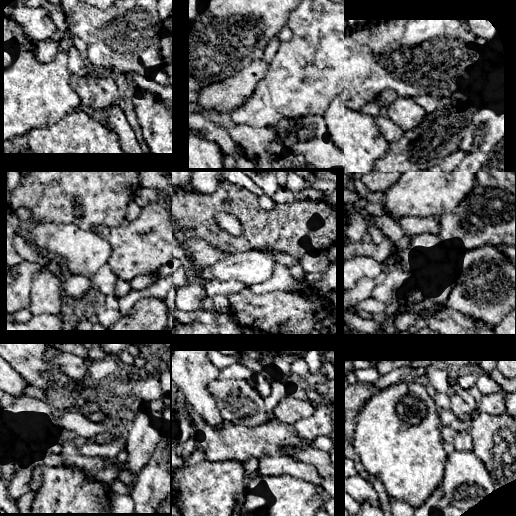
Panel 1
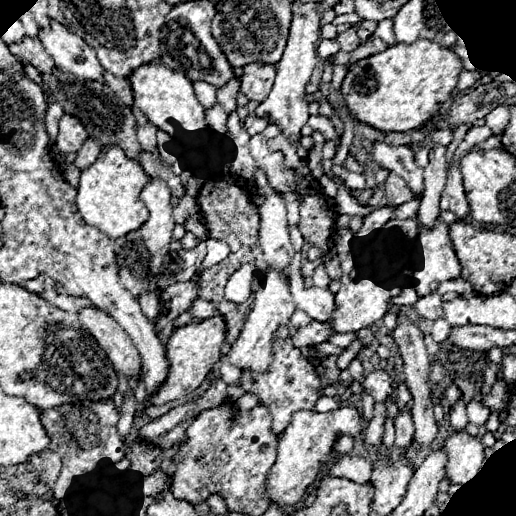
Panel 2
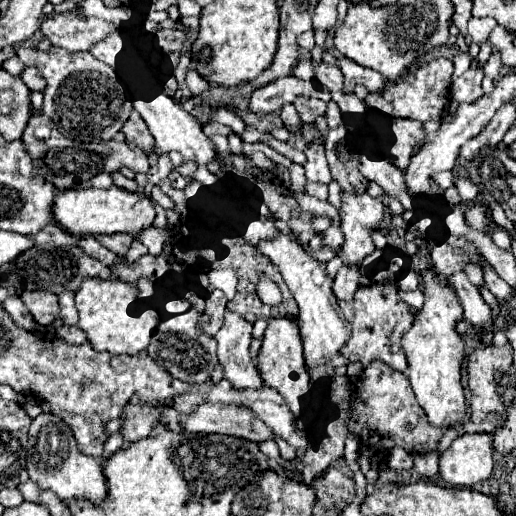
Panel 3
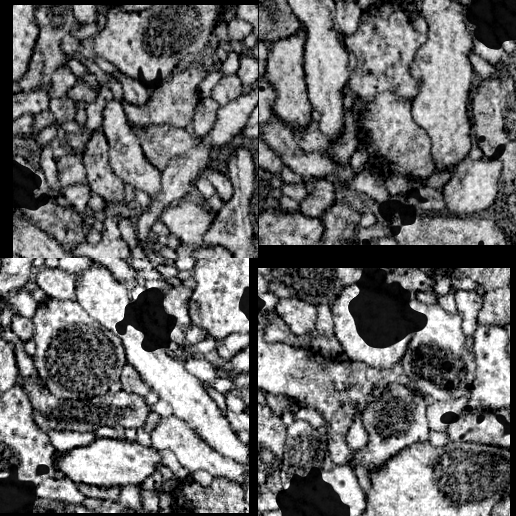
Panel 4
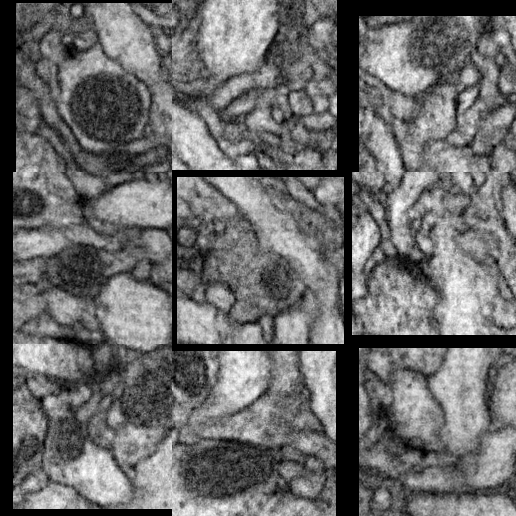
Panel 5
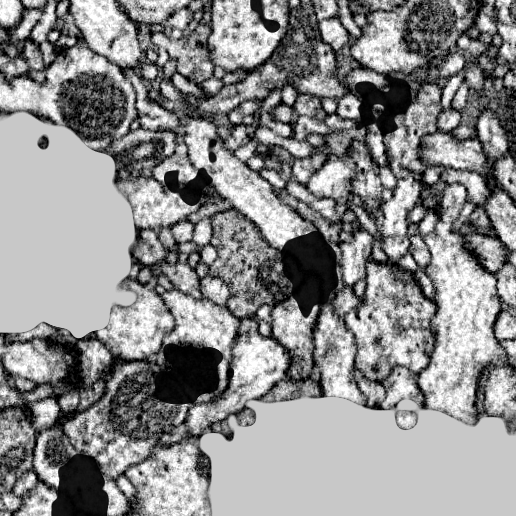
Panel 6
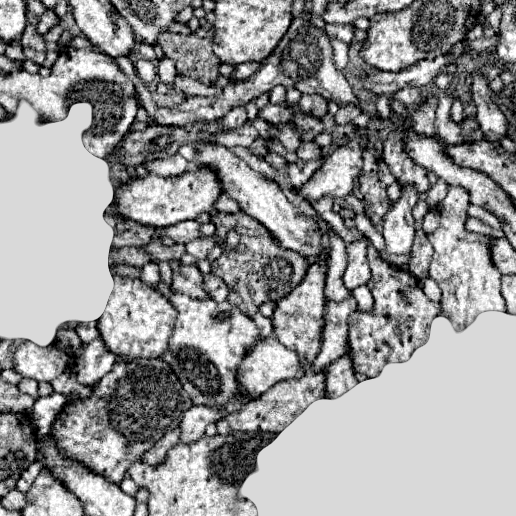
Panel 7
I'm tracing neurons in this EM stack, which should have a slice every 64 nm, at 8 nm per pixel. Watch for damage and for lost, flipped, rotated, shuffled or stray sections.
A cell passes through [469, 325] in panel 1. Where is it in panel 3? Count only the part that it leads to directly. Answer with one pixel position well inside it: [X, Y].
[174, 129]

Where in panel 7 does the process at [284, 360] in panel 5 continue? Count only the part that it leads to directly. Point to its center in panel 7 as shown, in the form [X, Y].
[298, 322]

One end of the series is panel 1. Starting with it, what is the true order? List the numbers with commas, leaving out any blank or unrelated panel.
1, 2, 3, 4, 5, 6, 7

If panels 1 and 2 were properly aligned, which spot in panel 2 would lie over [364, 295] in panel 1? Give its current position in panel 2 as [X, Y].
[284, 144]

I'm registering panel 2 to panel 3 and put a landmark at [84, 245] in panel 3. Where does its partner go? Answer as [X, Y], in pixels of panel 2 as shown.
[146, 124]

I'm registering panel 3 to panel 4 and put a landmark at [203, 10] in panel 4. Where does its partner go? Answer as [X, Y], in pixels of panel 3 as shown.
[448, 6]

